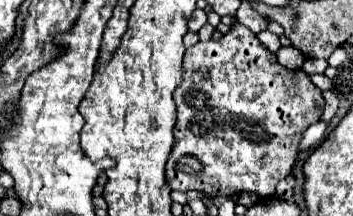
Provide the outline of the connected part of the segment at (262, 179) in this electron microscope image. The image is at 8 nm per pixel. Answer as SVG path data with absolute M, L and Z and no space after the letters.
M234 21L230 31L218 41L198 41L186 49L182 63L184 79L174 91L178 107L174 125L174 147L166 163L166 181L174 191L200 191L208 197L256 193L260 199L272 197L280 179L286 179L298 159L304 131L320 121L324 111L322 91L300 71L282 67L256 35Z

